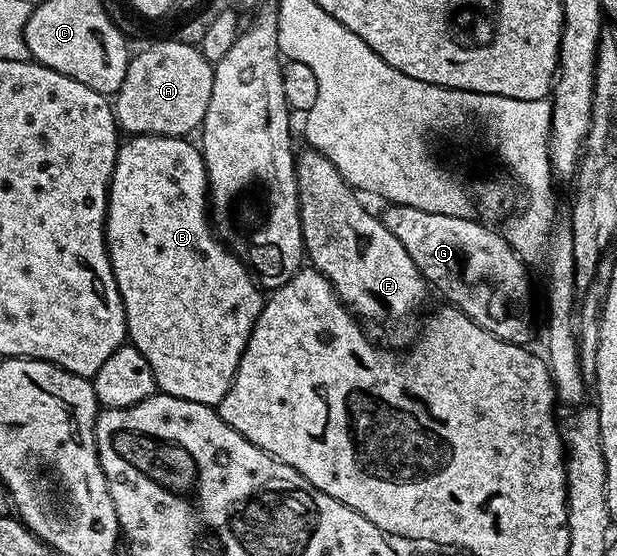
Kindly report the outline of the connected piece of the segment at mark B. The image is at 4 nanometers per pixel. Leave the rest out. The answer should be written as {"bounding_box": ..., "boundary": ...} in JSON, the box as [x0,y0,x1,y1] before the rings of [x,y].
{"bounding_box":[107,134,265,407],"boundary":[[[136,134],[122,143],[115,157],[115,167],[111,177],[111,187],[107,193],[107,255],[113,268],[113,276],[117,280],[119,295],[123,301],[123,311],[127,321],[127,337],[130,345],[135,346],[149,360],[149,368],[153,368],[156,387],[169,396],[177,396],[181,400],[193,400],[197,404],[218,407],[219,402],[229,392],[232,380],[235,379],[237,364],[245,352],[245,344],[255,326],[257,316],[265,301],[264,291],[250,270],[243,265],[238,256],[231,253],[219,241],[212,223],[209,221],[209,187],[207,169],[203,163],[203,151],[186,137],[170,138],[164,134]]]}

